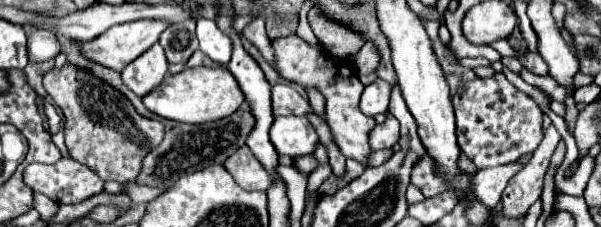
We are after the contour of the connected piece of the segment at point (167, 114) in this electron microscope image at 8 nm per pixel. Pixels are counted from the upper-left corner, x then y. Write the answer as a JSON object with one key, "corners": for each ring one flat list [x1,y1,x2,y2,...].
{"corners":[[195,67,195,69,183,69,177,75,167,75,161,85,157,85,153,91,149,91,143,97,143,105,165,119,173,119,179,123,209,123,219,121,243,103,241,89,237,87,237,81,233,75,223,67]]}

